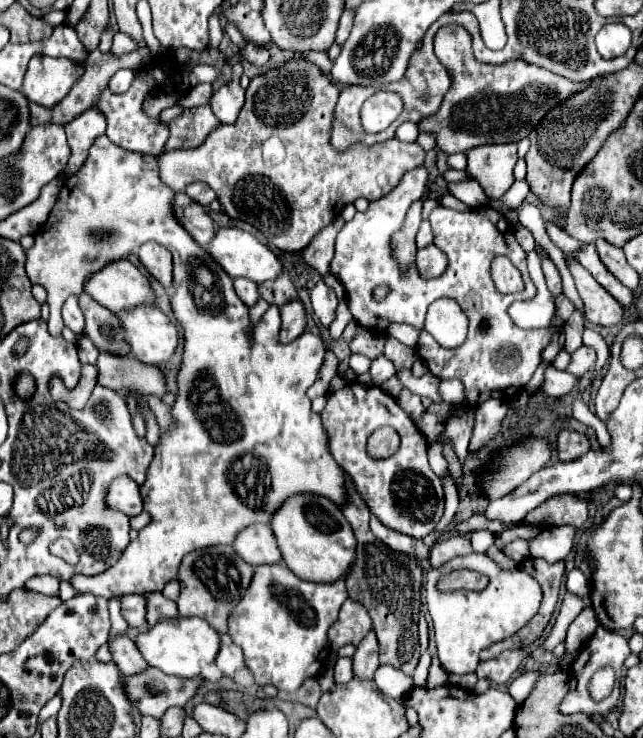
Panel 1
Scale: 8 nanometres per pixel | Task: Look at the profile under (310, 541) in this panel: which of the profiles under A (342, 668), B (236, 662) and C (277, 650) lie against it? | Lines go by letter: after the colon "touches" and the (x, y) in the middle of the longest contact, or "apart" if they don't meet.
A: apart
B: apart
C: touches (309, 580)

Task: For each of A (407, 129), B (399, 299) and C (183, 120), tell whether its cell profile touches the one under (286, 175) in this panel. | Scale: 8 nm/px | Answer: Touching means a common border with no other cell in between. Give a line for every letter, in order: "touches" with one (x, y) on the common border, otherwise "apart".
A: touches (404, 141)
B: touches (397, 184)
C: touches (193, 147)

